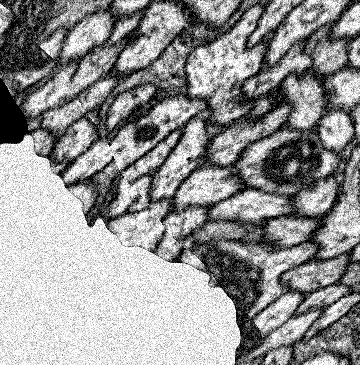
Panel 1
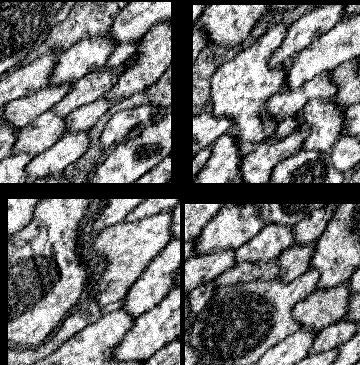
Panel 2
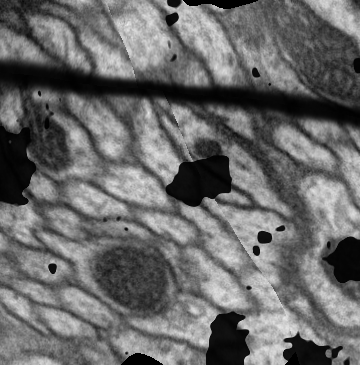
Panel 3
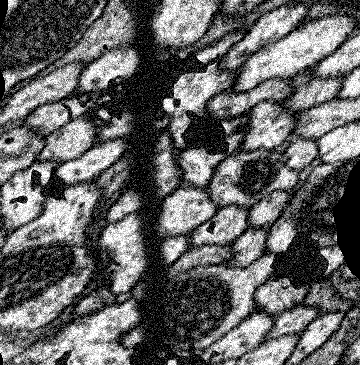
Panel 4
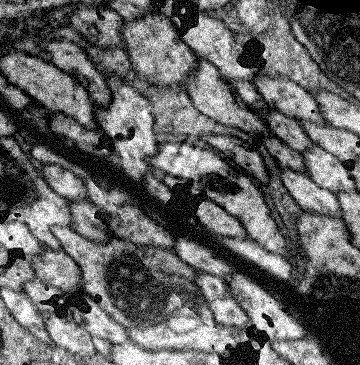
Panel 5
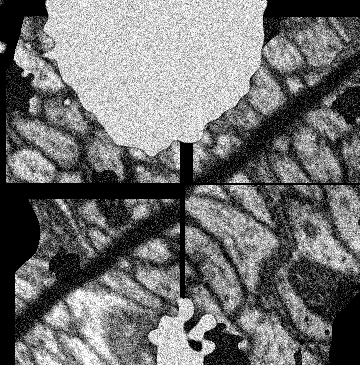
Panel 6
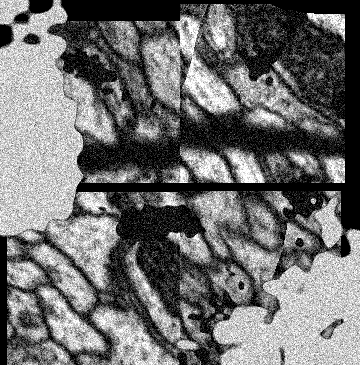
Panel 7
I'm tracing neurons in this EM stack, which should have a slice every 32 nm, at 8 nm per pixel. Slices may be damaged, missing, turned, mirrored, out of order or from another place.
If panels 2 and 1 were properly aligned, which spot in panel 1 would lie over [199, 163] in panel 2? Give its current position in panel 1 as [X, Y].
[168, 143]

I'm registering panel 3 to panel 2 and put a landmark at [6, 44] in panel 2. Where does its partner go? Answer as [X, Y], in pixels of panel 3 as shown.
[337, 83]

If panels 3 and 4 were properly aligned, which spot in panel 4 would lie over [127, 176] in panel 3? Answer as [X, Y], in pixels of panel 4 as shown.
[193, 199]

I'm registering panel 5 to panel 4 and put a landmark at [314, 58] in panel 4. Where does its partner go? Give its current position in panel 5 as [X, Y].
[28, 89]

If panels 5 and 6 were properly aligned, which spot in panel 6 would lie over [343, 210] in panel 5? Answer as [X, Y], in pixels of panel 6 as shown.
[323, 193]

